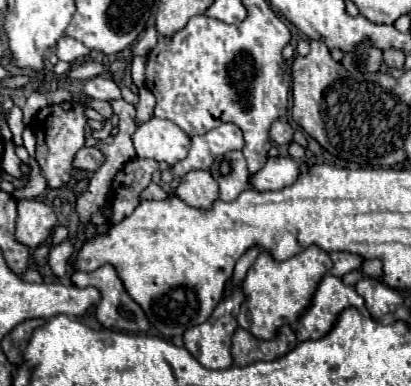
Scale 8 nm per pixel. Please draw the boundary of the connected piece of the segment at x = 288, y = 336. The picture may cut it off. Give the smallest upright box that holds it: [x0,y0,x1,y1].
[233,326,297,366]

